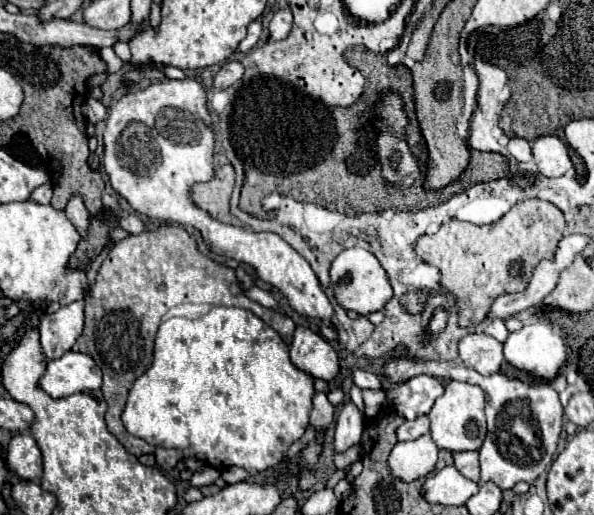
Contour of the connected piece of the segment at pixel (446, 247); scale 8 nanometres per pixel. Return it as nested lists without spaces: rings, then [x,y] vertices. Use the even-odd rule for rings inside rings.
[[[530,198],[530,200],[520,202],[508,214],[504,214],[500,220],[488,226],[476,226],[476,224],[462,222],[462,220],[450,220],[442,224],[436,234],[420,236],[416,240],[416,254],[424,262],[440,268],[444,290],[450,290],[452,294],[456,294],[458,308],[460,308],[460,326],[474,326],[486,318],[486,314],[490,312],[490,304],[498,296],[508,294],[508,292],[520,292],[526,288],[532,276],[532,268],[540,260],[554,256],[556,244],[564,234],[564,226],[566,226],[566,220],[560,208],[556,208],[550,202]]]

